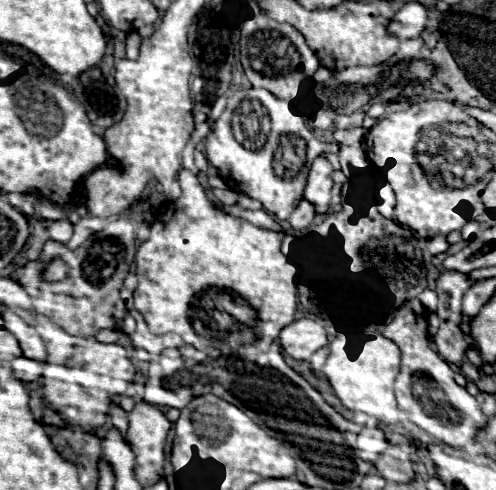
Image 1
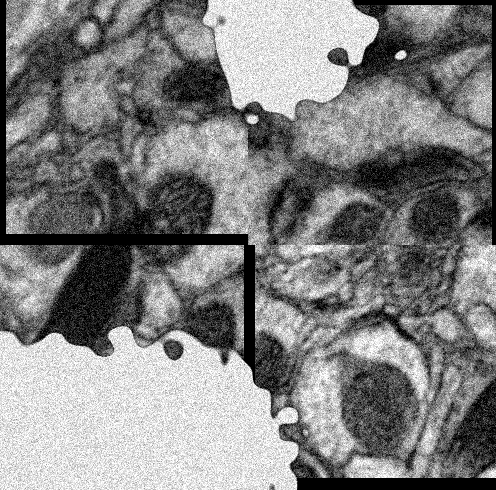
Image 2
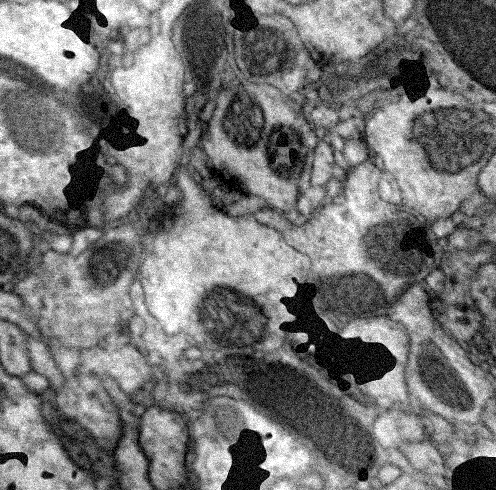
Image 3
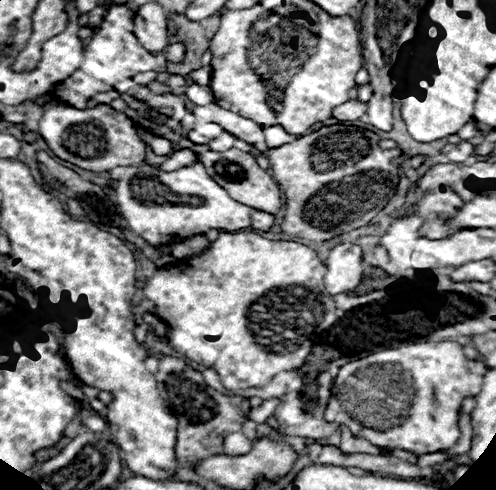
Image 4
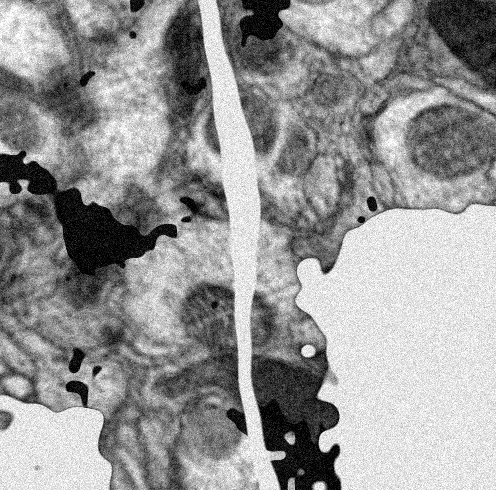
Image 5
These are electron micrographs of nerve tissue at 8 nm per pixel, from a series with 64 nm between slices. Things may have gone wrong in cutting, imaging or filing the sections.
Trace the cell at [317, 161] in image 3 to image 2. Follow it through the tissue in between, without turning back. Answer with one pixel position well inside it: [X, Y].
[312, 279]

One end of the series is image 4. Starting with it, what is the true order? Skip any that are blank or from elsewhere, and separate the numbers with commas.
4, 2, 5, 1, 3

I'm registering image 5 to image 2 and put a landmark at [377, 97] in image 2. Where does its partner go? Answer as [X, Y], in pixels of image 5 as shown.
[103, 95]

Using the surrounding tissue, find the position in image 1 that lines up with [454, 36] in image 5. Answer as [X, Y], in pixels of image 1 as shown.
[462, 52]

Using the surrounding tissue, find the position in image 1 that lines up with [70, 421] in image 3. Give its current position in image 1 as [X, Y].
[59, 410]

